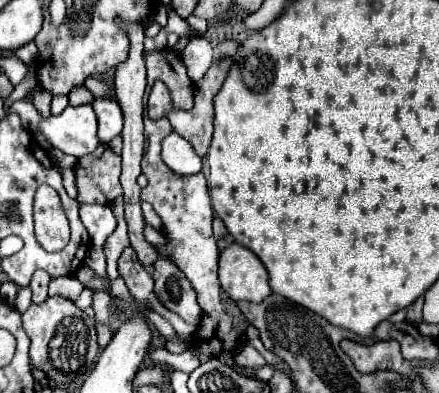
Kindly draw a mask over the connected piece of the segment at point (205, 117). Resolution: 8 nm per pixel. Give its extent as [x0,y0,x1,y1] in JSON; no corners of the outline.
[168,60,230,156]

